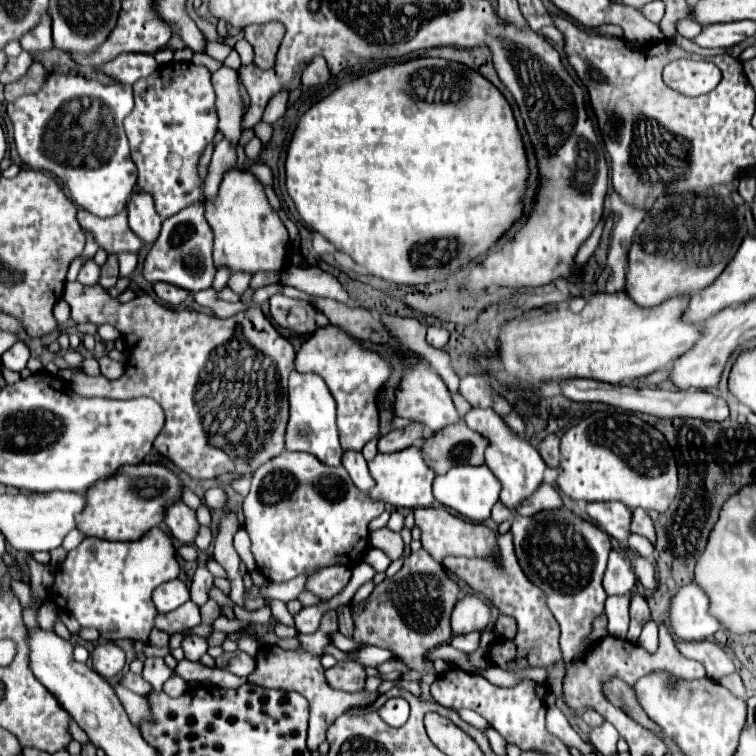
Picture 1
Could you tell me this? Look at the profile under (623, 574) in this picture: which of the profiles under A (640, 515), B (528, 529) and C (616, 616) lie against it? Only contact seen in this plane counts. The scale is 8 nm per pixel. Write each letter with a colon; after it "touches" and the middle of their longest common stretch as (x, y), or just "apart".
A: apart
B: touches (603, 574)
C: touches (619, 594)

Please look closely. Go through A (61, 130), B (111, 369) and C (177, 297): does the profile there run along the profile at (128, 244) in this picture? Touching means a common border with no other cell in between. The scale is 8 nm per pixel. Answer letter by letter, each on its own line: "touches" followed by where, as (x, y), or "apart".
A: touches (98, 215)
B: apart
C: apart

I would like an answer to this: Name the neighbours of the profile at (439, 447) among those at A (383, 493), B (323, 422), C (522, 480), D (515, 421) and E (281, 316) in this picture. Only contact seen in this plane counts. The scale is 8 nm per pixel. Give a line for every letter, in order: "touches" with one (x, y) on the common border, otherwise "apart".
A: touches (425, 461)
B: apart
C: touches (480, 435)
D: apart
E: apart

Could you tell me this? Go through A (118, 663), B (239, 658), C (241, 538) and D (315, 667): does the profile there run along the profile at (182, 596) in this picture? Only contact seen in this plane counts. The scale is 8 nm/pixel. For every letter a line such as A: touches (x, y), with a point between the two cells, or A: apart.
A: apart
B: apart
C: apart
D: apart

